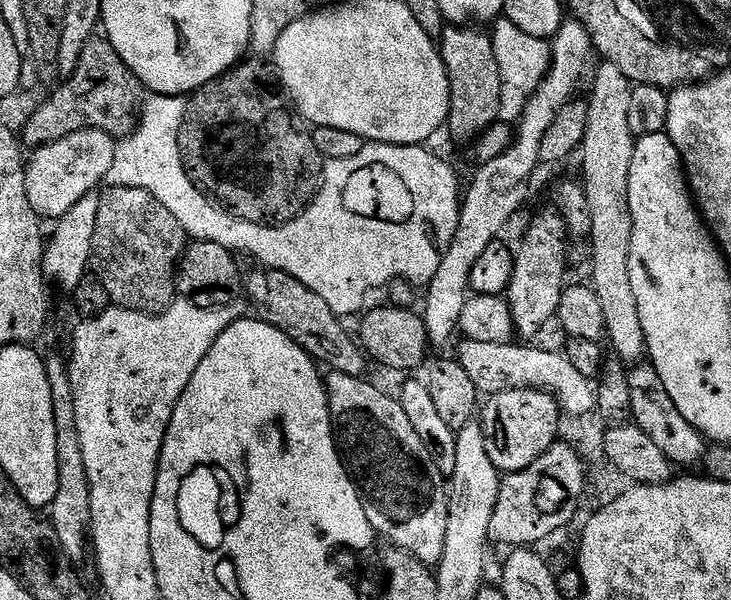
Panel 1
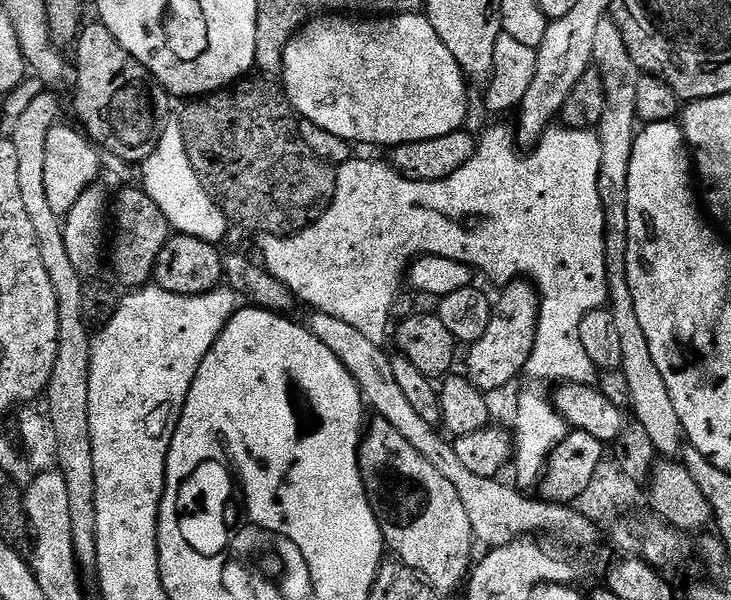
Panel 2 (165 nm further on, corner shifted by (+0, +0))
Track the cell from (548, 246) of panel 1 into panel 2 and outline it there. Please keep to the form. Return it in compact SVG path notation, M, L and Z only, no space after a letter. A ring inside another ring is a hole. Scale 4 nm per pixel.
M523 279L503 285L499 292L500 297L495 297L492 306L492 317L490 326L486 326L486 334L467 349L467 378L475 388L485 394L493 394L499 388L506 387L519 372L521 375L527 369L536 341L537 293Z

